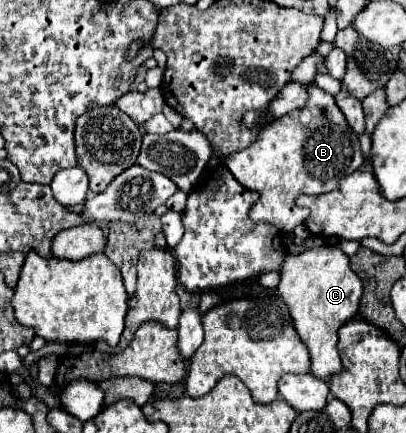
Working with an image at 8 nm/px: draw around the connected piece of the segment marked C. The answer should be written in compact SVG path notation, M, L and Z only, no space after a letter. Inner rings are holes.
M321 246L301 254L287 254L277 292L285 300L293 326L309 350L311 374L319 380L327 380L343 372L337 352L337 332L355 316L363 292L363 282L351 270L347 254L337 246Z

